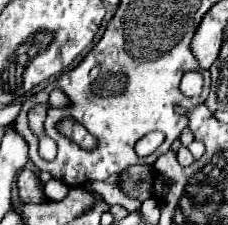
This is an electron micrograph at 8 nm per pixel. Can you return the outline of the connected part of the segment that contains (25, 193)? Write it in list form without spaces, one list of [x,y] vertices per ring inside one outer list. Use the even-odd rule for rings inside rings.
[[[23,169],[19,173],[17,187],[19,187],[19,201],[23,203],[45,203],[47,201],[43,195],[43,183],[29,169]]]

